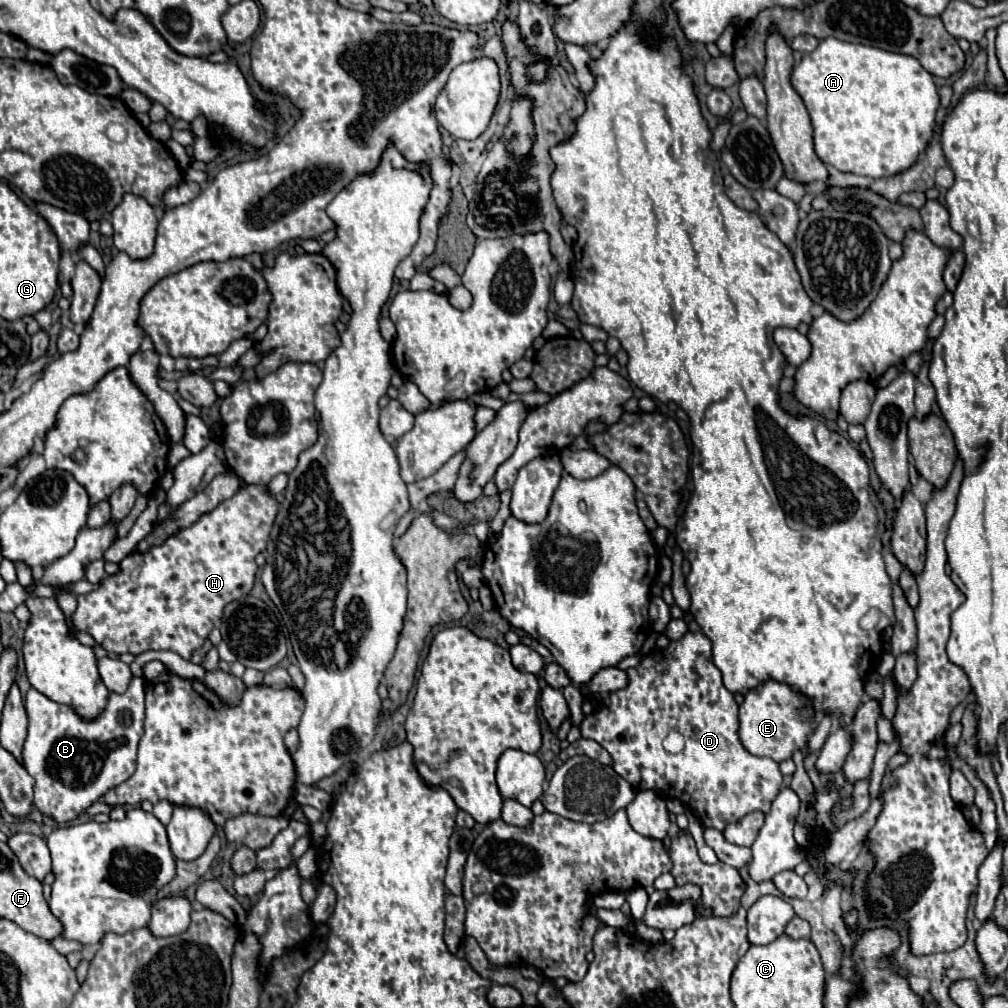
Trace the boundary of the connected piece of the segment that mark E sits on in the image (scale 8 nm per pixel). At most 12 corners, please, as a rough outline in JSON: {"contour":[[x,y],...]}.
{"contour":[[773,679],[739,705],[739,739],[777,763],[807,749],[811,699]]}

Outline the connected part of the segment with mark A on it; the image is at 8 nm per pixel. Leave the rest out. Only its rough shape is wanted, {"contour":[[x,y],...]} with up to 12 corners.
{"contour":[[827,37],[791,83],[815,153],[903,173],[939,93],[911,55]]}

